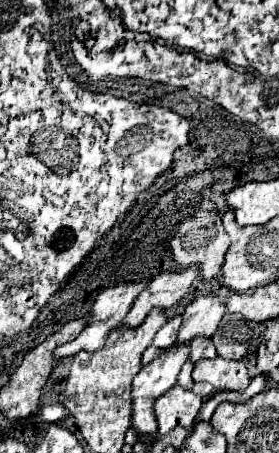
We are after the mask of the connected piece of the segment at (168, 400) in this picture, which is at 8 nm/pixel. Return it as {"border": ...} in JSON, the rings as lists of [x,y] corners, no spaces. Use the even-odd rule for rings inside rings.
{"border":[[[182,385],[170,387],[154,401],[154,415],[158,421],[158,435],[166,435],[174,427],[192,429],[194,419],[202,407],[202,395],[196,395]]]}

